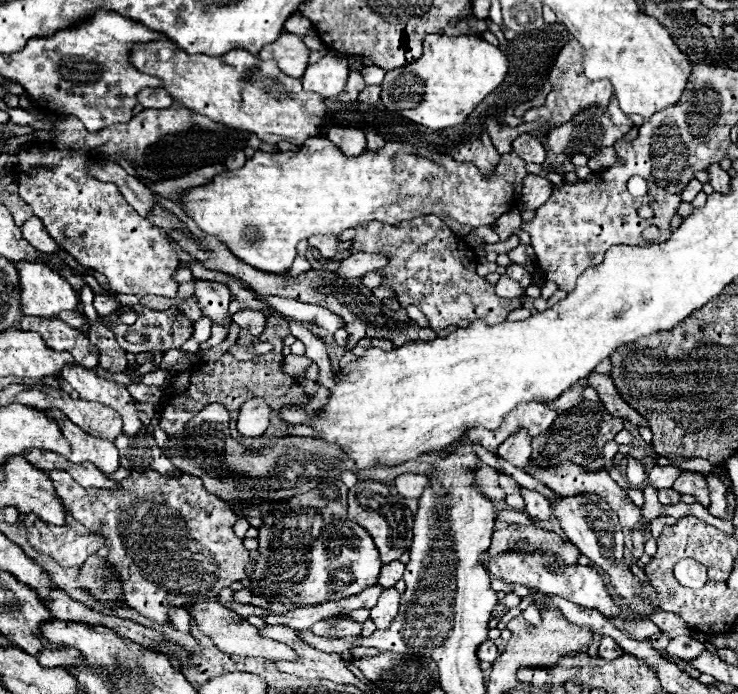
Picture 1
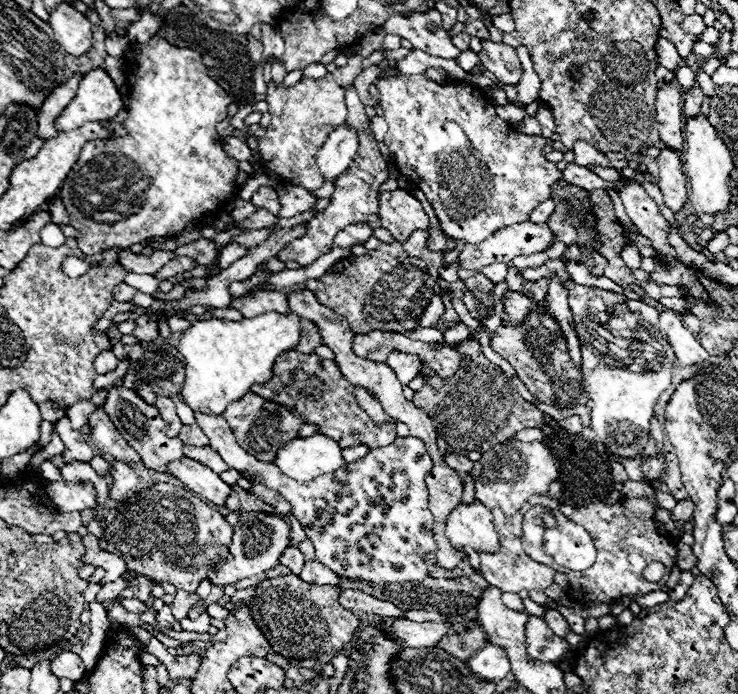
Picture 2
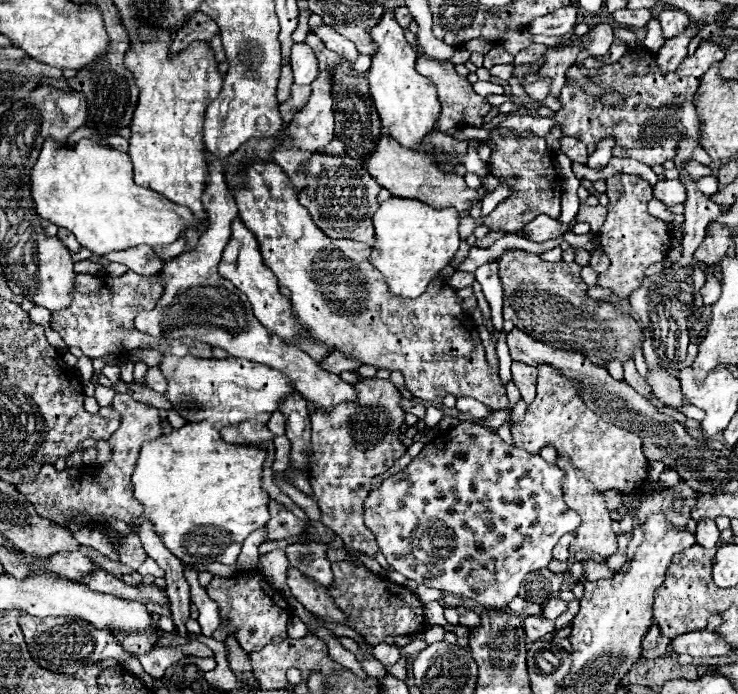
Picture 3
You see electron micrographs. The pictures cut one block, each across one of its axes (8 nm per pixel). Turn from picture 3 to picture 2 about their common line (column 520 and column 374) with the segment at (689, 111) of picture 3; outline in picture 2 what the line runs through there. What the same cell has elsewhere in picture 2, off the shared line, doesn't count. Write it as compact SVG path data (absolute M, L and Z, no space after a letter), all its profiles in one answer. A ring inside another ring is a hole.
M372 116L372 118L370 118L370 128L372 128L372 132L374 132L374 138L376 138L378 142L382 142L382 140L384 140L384 134L386 134L386 130L388 130L386 120L384 120L382 116Z

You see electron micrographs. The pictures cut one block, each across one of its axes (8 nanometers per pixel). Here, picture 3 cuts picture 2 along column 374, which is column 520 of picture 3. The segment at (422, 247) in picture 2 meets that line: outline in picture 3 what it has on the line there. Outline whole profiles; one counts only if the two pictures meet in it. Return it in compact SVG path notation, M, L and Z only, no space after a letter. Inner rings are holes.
M508 250L496 262L504 290L504 320L512 320L514 326L530 338L558 350L584 354L598 366L606 366L610 360L624 362L632 358L634 348L642 344L644 334L634 318L622 314L622 310L610 302L592 300L586 294L590 286L584 284L580 276L580 264L550 264L526 250Z

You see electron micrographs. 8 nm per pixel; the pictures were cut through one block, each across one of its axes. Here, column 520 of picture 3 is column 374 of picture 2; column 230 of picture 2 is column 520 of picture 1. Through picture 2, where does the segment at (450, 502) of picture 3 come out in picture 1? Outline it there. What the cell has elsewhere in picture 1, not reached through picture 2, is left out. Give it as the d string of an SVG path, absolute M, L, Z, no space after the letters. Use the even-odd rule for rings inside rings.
M518 430L518 434L508 438L498 448L498 456L516 468L524 468L530 460L530 438L528 438L526 430Z

